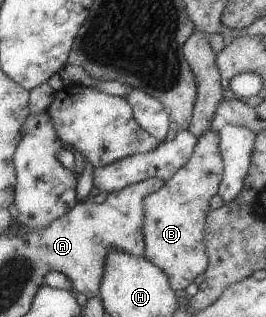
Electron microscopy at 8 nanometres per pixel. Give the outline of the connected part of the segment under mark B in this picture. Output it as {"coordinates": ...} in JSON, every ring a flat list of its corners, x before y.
{"coordinates":[[207,129,198,138,191,158,186,166,179,167,170,179,163,180,163,186,145,198,142,236,145,248,144,259,150,260,166,273,171,291,179,293,185,289,193,277,209,266,206,255,205,234,206,215,209,213,209,199,218,194,218,184,222,182,223,163,221,149,218,148,218,133]]}

